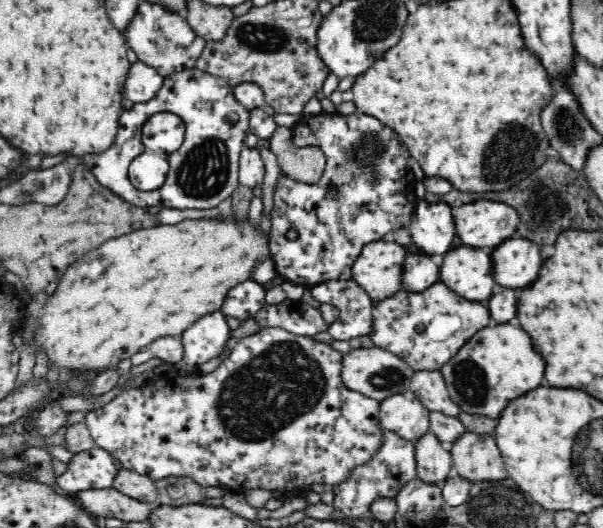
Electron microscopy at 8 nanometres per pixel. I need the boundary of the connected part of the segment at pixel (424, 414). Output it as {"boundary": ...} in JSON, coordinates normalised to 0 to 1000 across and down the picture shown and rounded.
{"boundary":[[[682,741],[648,750],[632,761],[630,799],[640,816],[678,837],[715,818],[713,775]]]}

